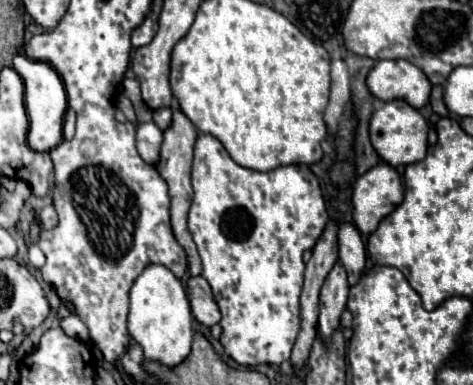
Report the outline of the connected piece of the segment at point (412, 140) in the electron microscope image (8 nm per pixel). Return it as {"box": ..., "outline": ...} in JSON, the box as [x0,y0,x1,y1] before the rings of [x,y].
{"box":[368,99,428,167],"outline":[[[402,99],[386,101],[380,109],[376,109],[372,113],[368,131],[370,131],[370,141],[372,141],[374,151],[388,165],[392,165],[392,167],[418,163],[426,155],[426,147],[428,147],[428,123],[424,121],[424,117],[414,107],[410,107]]]}

